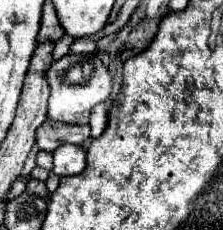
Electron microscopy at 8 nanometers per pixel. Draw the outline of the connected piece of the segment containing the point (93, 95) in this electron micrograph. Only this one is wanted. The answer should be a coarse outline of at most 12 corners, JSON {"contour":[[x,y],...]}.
{"contour":[[66,55],[46,73],[48,119],[86,125],[112,93],[96,55]]}

